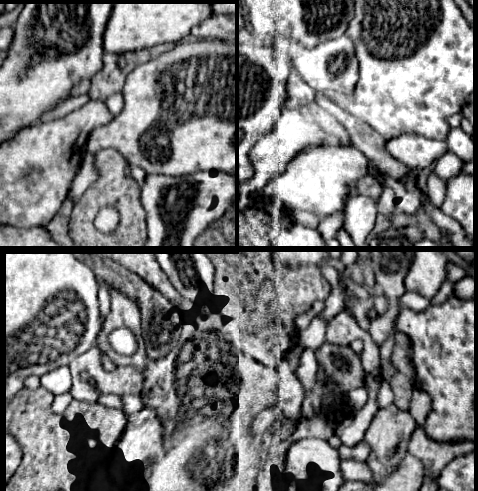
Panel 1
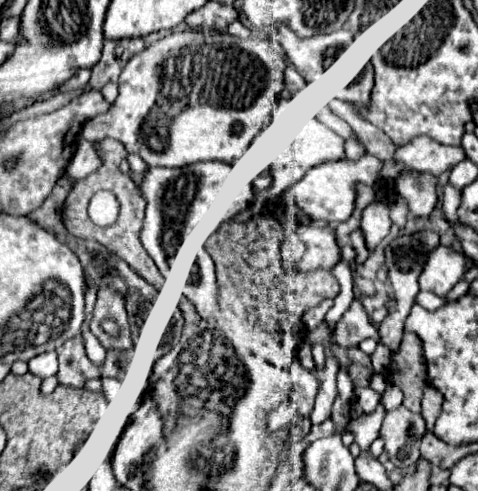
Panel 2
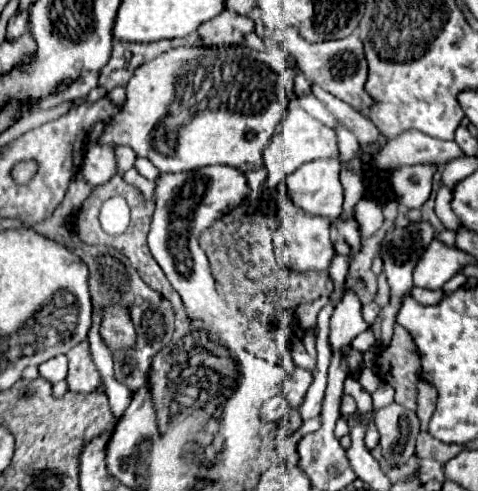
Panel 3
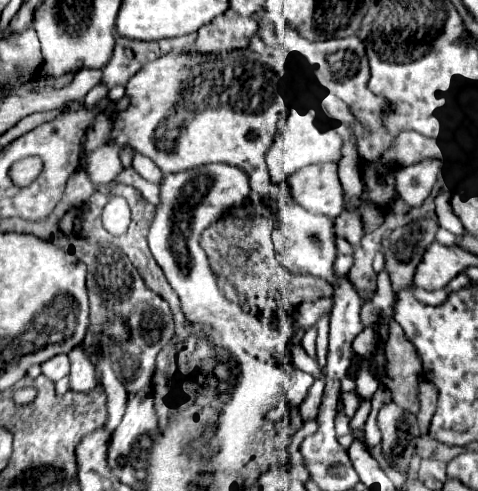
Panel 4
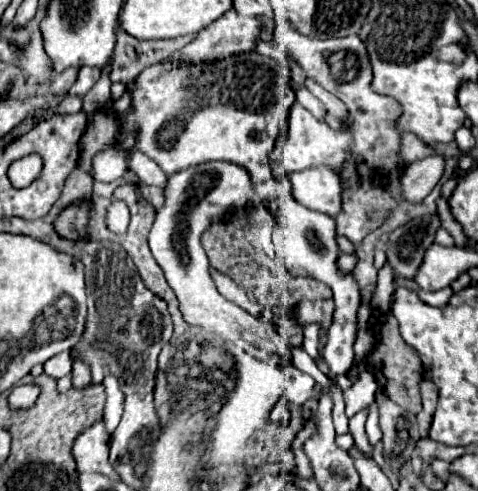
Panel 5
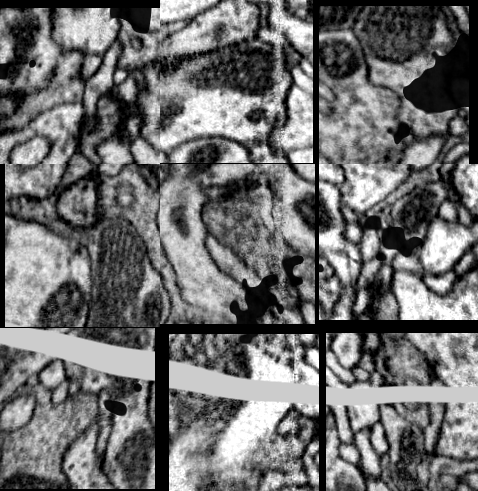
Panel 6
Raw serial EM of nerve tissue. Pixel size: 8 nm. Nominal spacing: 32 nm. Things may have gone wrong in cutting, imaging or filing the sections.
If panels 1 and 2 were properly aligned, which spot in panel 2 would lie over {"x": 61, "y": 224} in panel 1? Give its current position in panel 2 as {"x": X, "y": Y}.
{"x": 54, "y": 211}

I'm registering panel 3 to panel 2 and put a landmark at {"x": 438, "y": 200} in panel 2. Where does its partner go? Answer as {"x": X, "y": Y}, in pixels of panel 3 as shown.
{"x": 430, "y": 194}

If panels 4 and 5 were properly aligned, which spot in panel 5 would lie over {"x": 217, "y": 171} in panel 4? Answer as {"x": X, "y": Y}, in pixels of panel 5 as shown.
{"x": 217, "y": 171}

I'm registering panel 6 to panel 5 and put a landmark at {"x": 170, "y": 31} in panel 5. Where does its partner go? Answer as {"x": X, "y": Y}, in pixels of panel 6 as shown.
{"x": 166, "y": 15}

